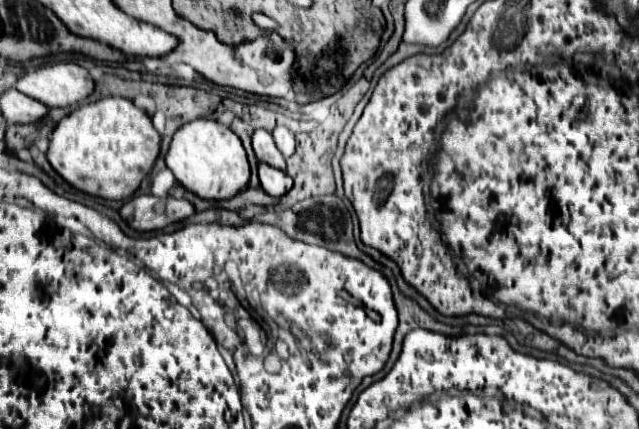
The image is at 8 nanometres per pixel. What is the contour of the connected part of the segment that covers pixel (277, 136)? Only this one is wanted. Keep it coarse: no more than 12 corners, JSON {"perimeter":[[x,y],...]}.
{"perimeter":[[286,127],[272,131],[274,143],[288,159],[294,153],[294,133]]}

